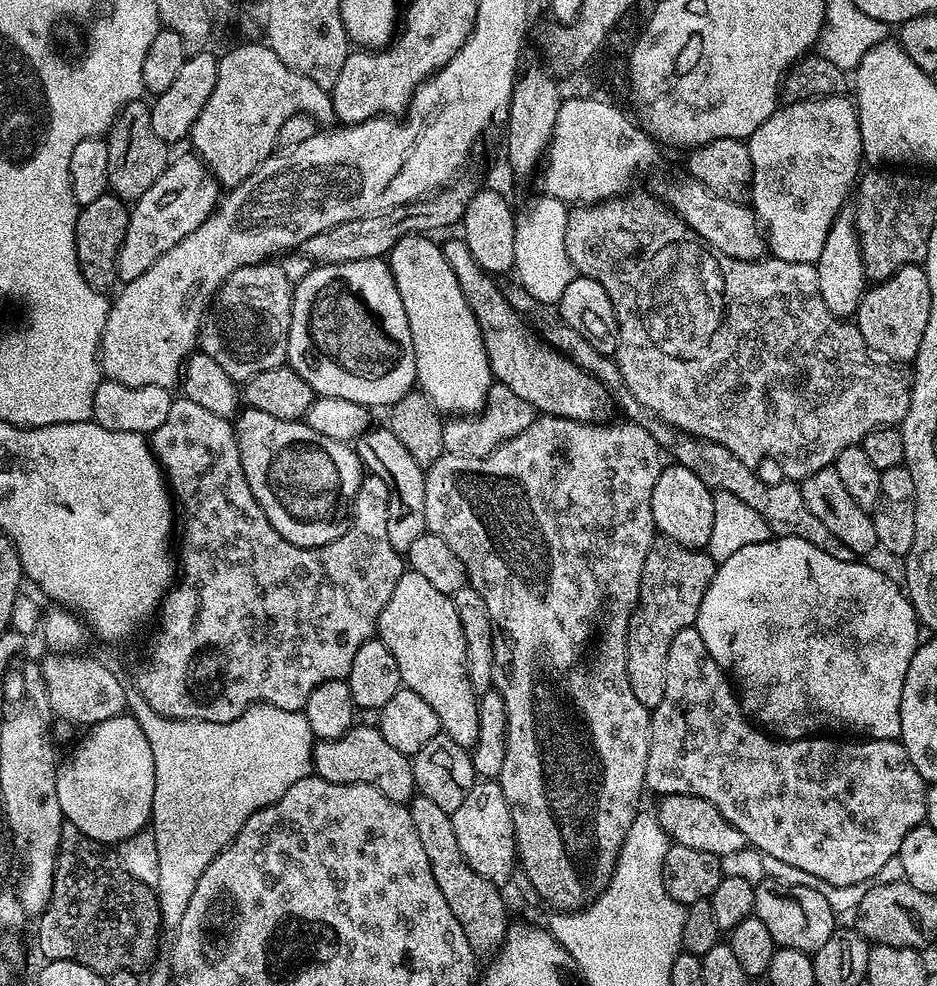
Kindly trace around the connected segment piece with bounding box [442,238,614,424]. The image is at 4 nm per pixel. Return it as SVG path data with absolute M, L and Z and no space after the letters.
M462 238L443 241L442 247L446 262L450 262L450 270L454 270L454 278L458 278L466 306L470 306L482 334L493 377L524 398L537 413L581 420L587 424L607 421L611 417L608 415L614 412L614 401L608 389L543 339L536 337L535 340L528 333L529 325L512 309L505 289L500 289L492 281L495 280L493 273L482 270L482 266L474 262L474 254L470 254L470 246L466 246Z

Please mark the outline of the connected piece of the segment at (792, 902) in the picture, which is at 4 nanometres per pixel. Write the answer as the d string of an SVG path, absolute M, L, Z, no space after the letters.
M764 880L756 884L752 911L770 930L777 948L793 948L814 954L837 931L833 901L824 897L819 887L808 884L787 884L784 880Z

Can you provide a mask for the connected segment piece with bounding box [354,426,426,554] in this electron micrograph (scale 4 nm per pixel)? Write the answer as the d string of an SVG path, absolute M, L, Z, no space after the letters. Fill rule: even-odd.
M387 426L369 427L362 433L354 447L361 464L369 473L380 472L384 479L383 491L388 493L388 513L386 514L386 538L390 538L390 546L401 554L406 554L410 546L426 531L426 486L425 469L414 462L413 456L406 451L406 446L394 438L394 434Z

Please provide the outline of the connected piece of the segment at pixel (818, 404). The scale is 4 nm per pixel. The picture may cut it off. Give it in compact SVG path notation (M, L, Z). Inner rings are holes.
M629 191L627 194L621 194L611 200L601 200L599 204L573 207L568 213L568 221L566 222L566 254L570 258L573 269L579 275L597 280L602 272L606 272L608 254L610 254L610 258L612 256L620 258L620 256L628 254L628 262L630 262L630 258L632 258L630 252L636 246L640 248L640 244L648 246L652 236L656 236L656 254L658 256L656 256L656 296L654 298L656 298L656 314L658 314L656 324L662 324L662 328L660 328L662 332L658 332L656 326L644 326L644 320L640 320L640 318L636 318L636 320L640 322L648 340L652 344L658 344L660 348L664 348L664 352L662 354L656 352L656 360L654 360L654 354L628 354L628 352L642 350L642 344L630 344L632 340L626 340L628 344L622 344L622 338L616 338L614 353L614 363L622 374L624 385L628 387L630 394L634 394L634 398L638 398L638 402L642 402L642 406L646 406L646 410L650 410L663 424L677 428L679 432L726 446L726 450L730 450L734 454L734 458L738 458L743 464L757 466L756 464L762 463L769 456L770 459L776 460L781 474L784 475L781 477L788 482L799 482L810 474L829 467L839 452L857 447L864 441L866 434L870 434L870 430L899 425L901 418L904 417L910 406L912 381L909 373L905 369L903 372L900 369L903 367L899 363L889 362L884 358L876 358L876 361L872 361L874 359L873 353L870 351L868 343L862 338L862 334L856 329L855 323L822 310L815 264L786 262L775 258L739 261L738 258L730 258L726 254L716 252L708 244L703 244L700 252L698 252L698 248L694 248L694 250L692 248L668 248L670 246L668 242L672 242L672 238L674 238L674 234L666 232L666 214L669 209L660 200L658 202L654 197L636 191ZM694 272L698 272L700 280L706 278L706 282L714 282L712 290L718 292L718 296L710 296L710 288L706 290L708 296L694 296L694 278L696 278Z

